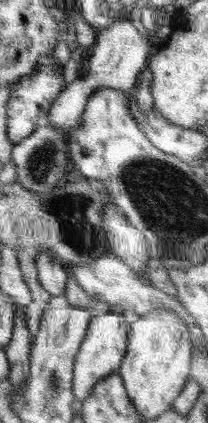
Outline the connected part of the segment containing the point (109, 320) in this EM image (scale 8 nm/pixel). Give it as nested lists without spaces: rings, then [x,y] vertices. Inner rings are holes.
[[[109,310],[105,314],[90,319],[86,337],[79,347],[74,362],[72,388],[77,402],[83,402],[83,399],[89,398],[89,394],[101,380],[117,372],[125,356],[129,329],[130,324],[125,321],[123,315],[114,311]]]

